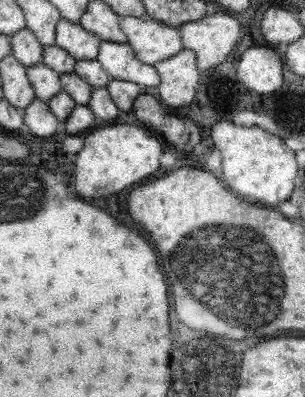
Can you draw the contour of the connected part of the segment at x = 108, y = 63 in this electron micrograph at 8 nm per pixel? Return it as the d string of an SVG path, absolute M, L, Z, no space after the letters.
M102 41L98 61L112 76L112 79L131 82L144 89L158 87L162 82L162 77L156 68L140 61L128 42Z

